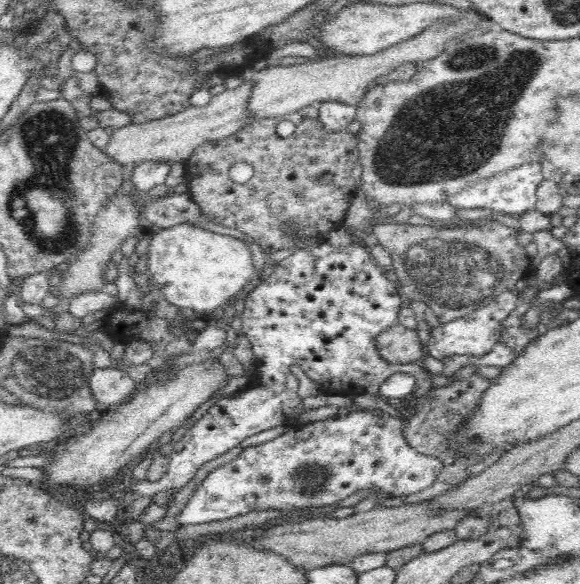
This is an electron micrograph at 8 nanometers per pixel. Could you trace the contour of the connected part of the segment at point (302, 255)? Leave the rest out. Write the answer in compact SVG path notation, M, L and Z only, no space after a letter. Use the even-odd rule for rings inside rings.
M318 240L293 250L291 255L274 266L273 273L266 280L262 280L255 288L247 290L245 306L241 314L242 330L252 344L256 356L253 368L260 370L259 385L236 391L212 406L208 413L188 429L173 448L170 448L171 462L166 474L154 482L147 478L131 481L128 494L134 497L141 495L153 497L162 490L178 492L194 478L194 474L206 462L239 446L247 436L254 436L278 425L284 425L284 422L288 424L294 418L298 419L305 410L301 408L302 401L298 397L300 380L292 372L294 366L302 368L308 378L316 382L316 385L320 385L320 388L324 389L324 395L344 395L348 392L349 396L356 397L369 394L376 400L387 402L387 399L381 395L380 388L383 382L399 371L411 374L417 382L415 390L400 400L403 404L424 397L428 391L432 391L433 375L421 363L414 362L402 368L397 367L394 363L382 359L376 347L376 338L397 323L398 312L402 308L402 298L398 290L398 284L386 278L383 268L374 262L369 248L361 242L353 242L339 248Z

